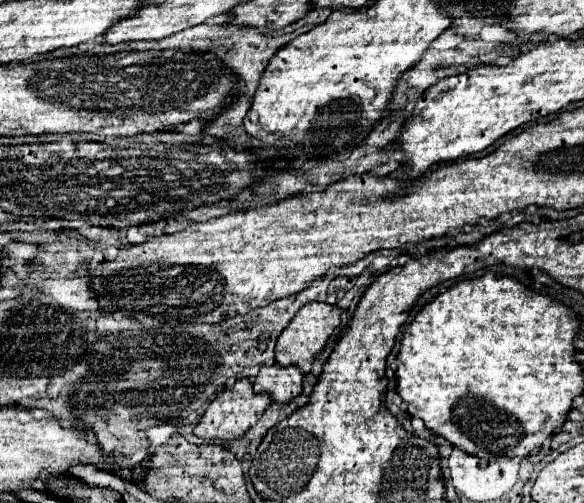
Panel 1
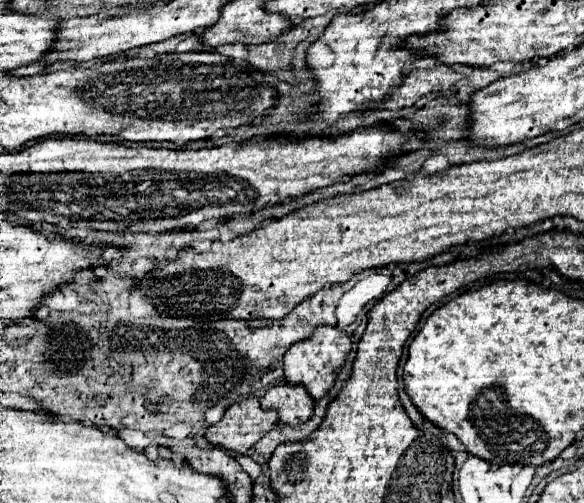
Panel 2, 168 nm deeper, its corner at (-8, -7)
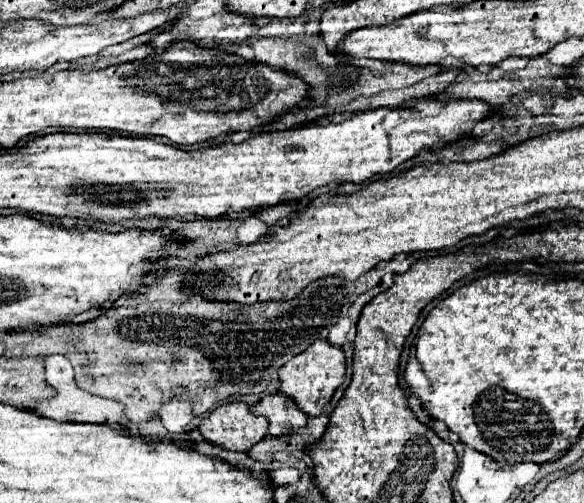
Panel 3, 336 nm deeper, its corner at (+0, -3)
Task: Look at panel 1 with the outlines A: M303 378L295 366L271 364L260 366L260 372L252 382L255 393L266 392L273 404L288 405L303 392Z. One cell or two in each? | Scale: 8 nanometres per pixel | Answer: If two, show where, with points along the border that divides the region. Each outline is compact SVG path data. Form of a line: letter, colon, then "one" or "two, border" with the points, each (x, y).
A: one

